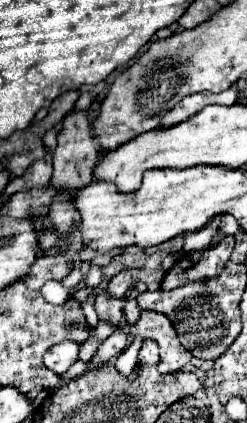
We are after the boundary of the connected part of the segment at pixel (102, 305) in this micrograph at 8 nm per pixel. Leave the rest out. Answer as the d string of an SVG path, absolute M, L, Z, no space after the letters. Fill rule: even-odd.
M100 292L96 296L96 312L98 312L100 320L118 324L120 318L122 318L122 314L124 314L122 308L124 308L124 302L118 300L118 298L114 298L114 296L108 296L106 292Z

